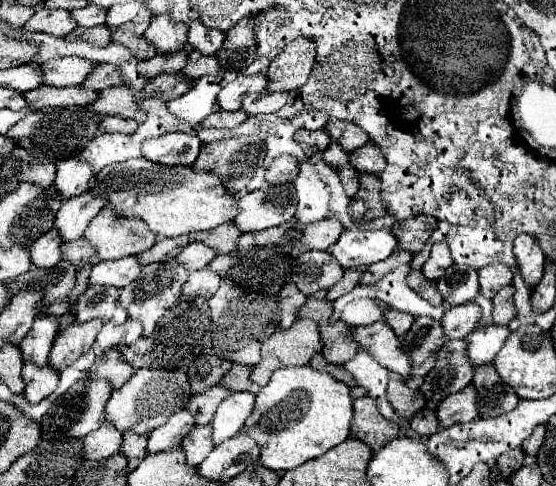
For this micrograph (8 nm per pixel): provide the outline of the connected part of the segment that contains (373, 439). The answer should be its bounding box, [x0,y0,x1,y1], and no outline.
[352,397,400,451]

